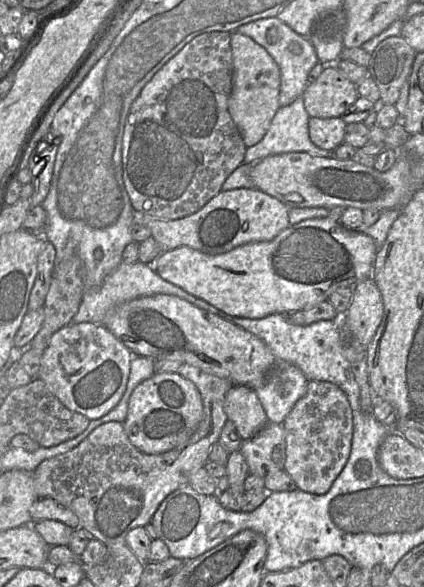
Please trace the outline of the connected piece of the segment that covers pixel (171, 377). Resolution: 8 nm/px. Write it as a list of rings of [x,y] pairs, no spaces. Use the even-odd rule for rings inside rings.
[[[158,372],[133,390],[123,426],[140,451],[160,454],[185,443],[203,418],[203,401],[197,386],[178,372]]]

